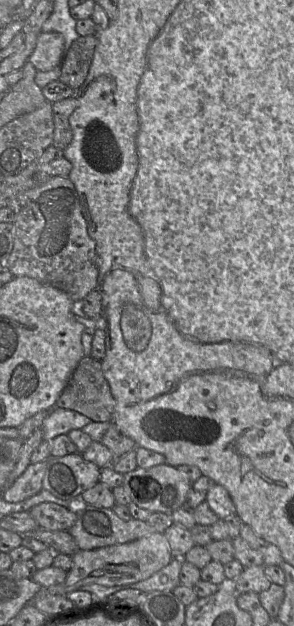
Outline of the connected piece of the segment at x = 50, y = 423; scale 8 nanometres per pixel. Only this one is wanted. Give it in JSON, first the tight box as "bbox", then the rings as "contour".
{"bbox":[40,407,92,441],"contour":[[[55,407],[48,412],[40,428],[43,440],[51,441],[56,436],[68,434],[73,429],[82,429],[90,422],[92,422],[90,418],[79,412]]]}

